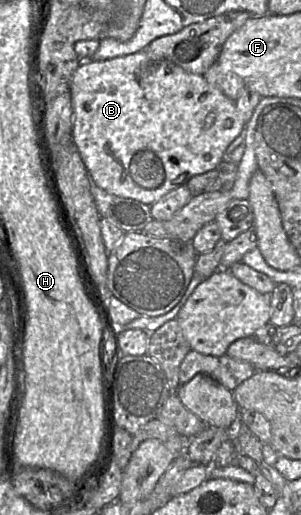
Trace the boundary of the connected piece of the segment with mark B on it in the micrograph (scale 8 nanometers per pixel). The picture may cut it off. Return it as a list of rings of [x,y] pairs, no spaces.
[[[144,50],[104,61],[81,60],[81,64],[71,78],[69,91],[73,109],[72,141],[92,182],[110,194],[135,199],[148,205],[152,205],[169,191],[185,184],[191,177],[216,169],[224,159],[226,148],[245,127],[245,122],[236,110],[235,101],[210,85],[203,75],[187,72],[166,59],[149,56]]]

